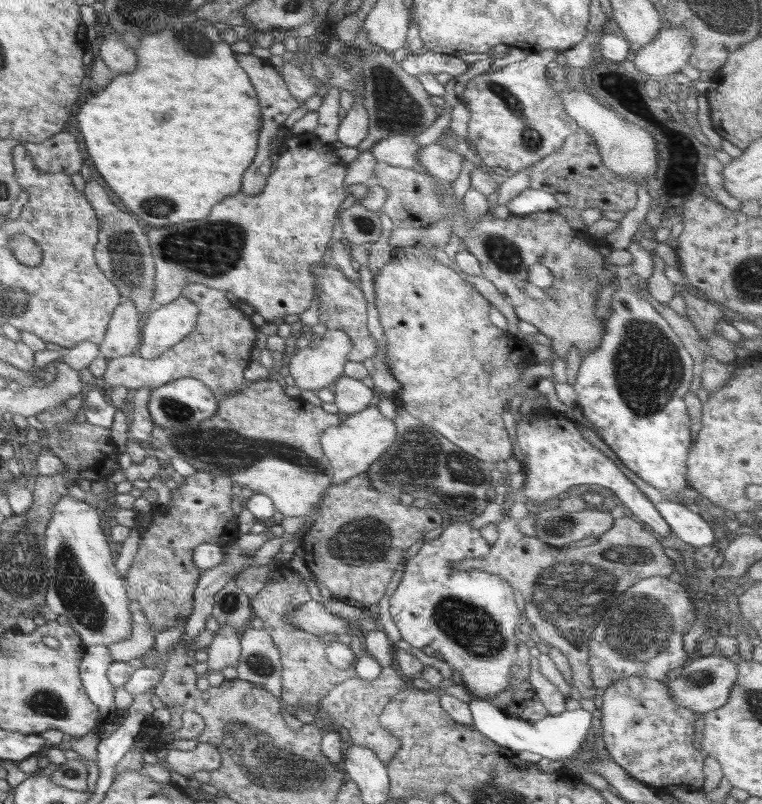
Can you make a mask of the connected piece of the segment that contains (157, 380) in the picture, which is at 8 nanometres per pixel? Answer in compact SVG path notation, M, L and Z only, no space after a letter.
M190 284L182 289L180 297L190 300L198 308L194 331L158 358L149 360L132 354L110 359L107 362L107 369L101 376L100 384L152 390L179 378L192 377L203 382L204 386L219 398L233 394L247 384L243 374L251 363L258 328L248 316L238 310L236 301L229 299L220 290L200 284Z

